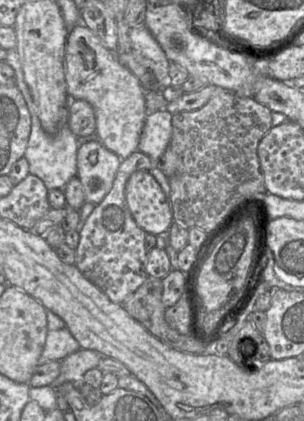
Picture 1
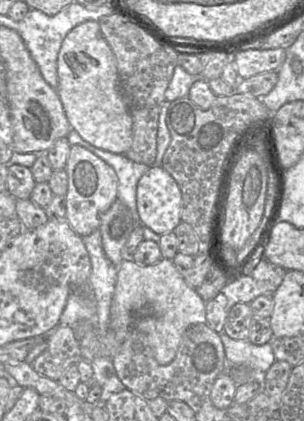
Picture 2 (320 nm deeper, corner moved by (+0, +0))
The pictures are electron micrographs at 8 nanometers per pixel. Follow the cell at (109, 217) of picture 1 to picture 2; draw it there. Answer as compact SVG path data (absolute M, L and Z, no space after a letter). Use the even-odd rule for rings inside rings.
M116 199L102 215L99 231L106 257L118 267L125 259L124 246L136 226L127 206Z

